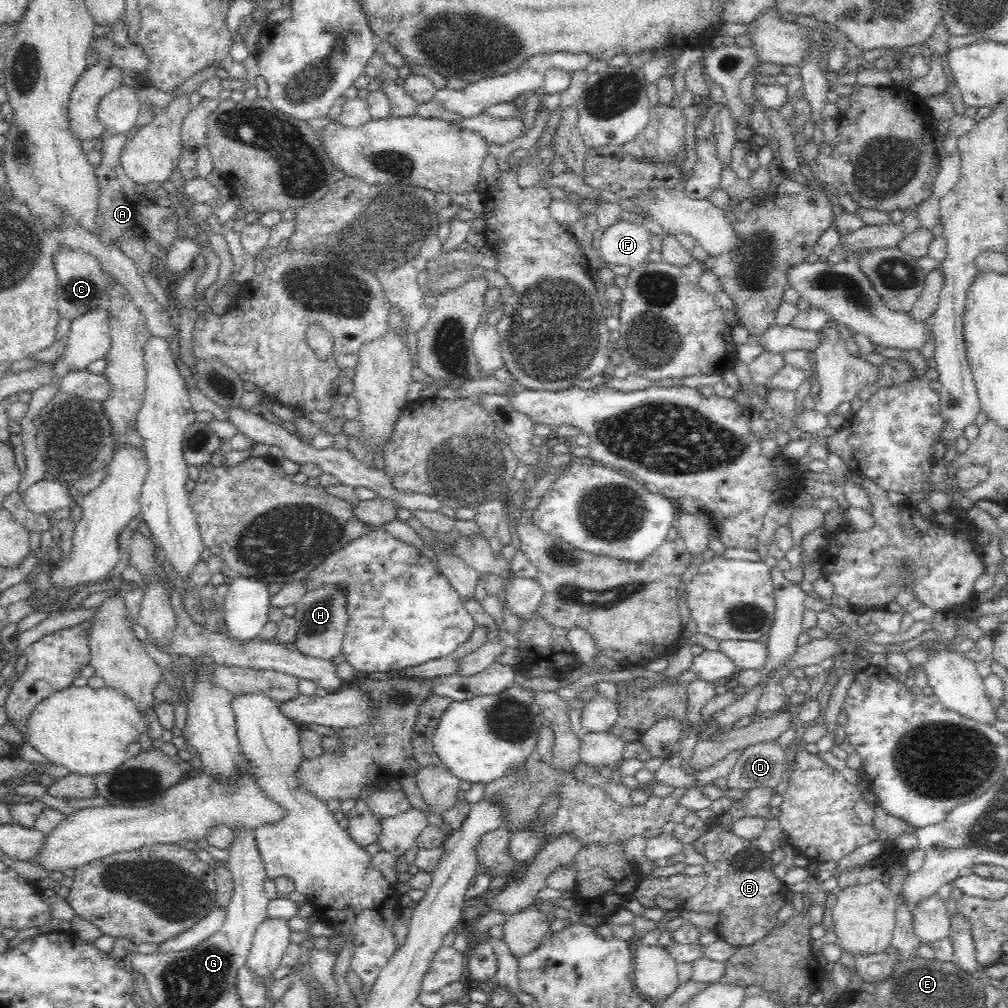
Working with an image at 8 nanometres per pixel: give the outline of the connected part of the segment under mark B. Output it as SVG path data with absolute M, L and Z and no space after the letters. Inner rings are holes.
M754 788L747 792L747 795L742 799L735 800L734 806L720 815L720 824L710 831L706 831L696 842L694 849L696 852L706 857L703 873L696 876L688 876L682 873L677 873L671 876L642 877L641 880L635 880L634 896L639 900L640 904L645 908L660 908L658 900L664 902L674 902L678 909L694 910L696 912L713 912L718 914L719 921L715 926L715 931L720 938L728 944L734 946L752 946L754 942L762 940L764 936L768 936L768 932L772 932L772 928L778 924L777 914L780 907L785 903L789 896L789 891L786 884L778 879L772 870L775 864L772 863L771 854L776 848L782 847L783 829L779 824L779 818L771 816L770 813L770 798L774 796L775 791L769 788ZM742 816L757 816L764 819L764 830L758 838L752 840L744 840L733 834L732 826L735 820Z

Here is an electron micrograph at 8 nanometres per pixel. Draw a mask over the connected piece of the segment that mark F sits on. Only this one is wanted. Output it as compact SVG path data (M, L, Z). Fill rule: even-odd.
M616 222L603 230L600 238L600 257L605 266L629 266L643 264L650 248L651 235L644 226L632 222Z

